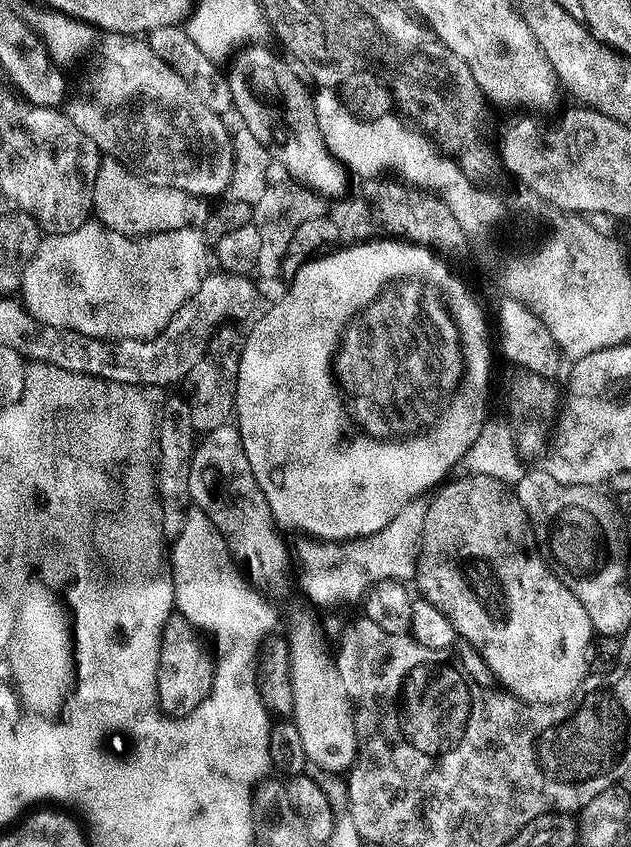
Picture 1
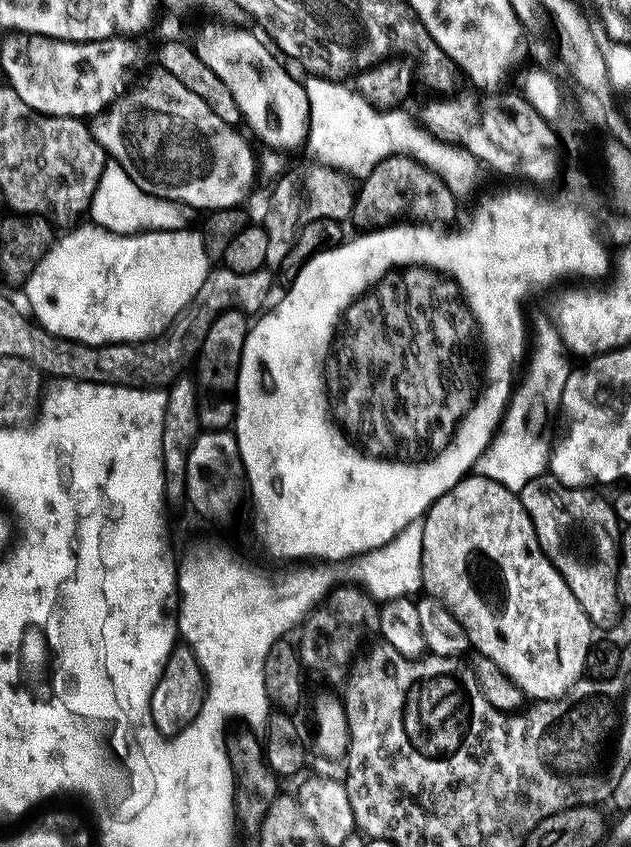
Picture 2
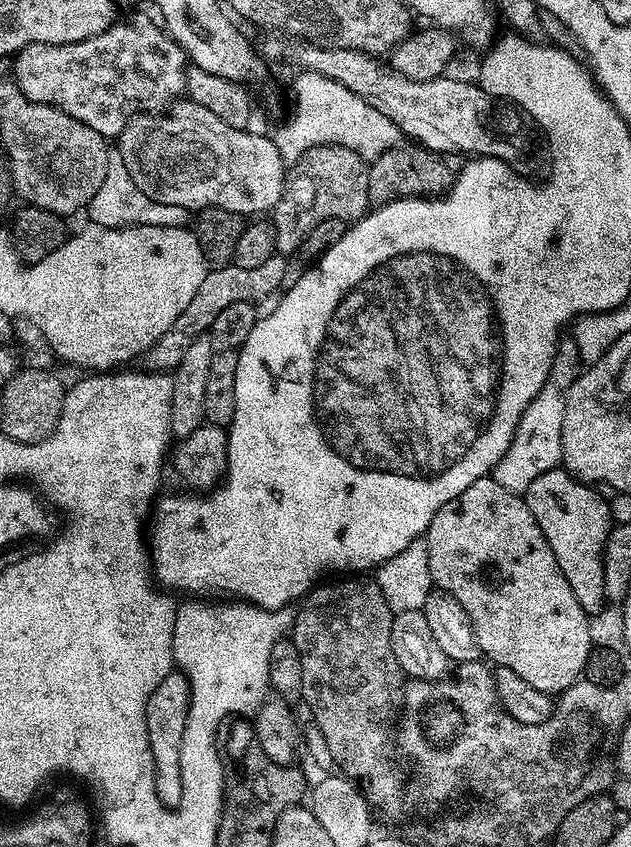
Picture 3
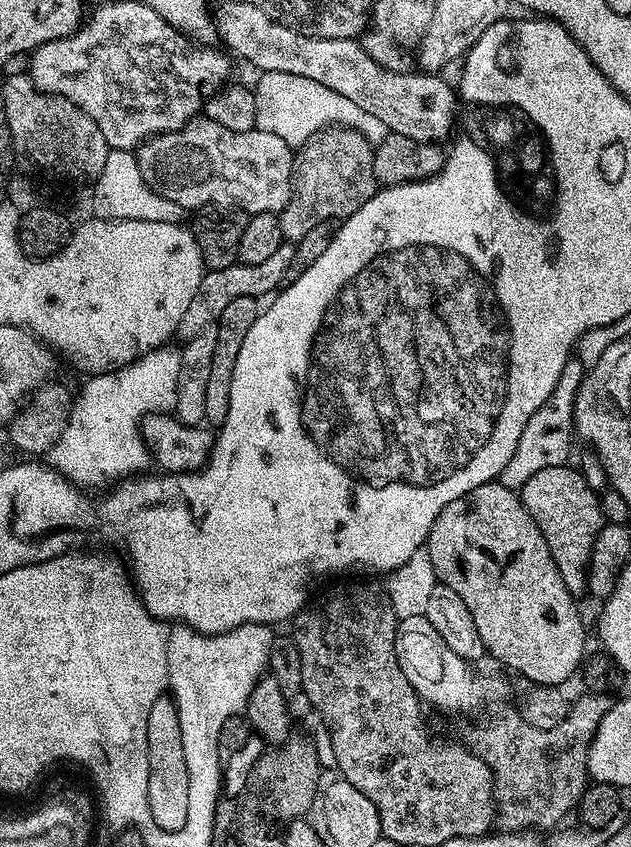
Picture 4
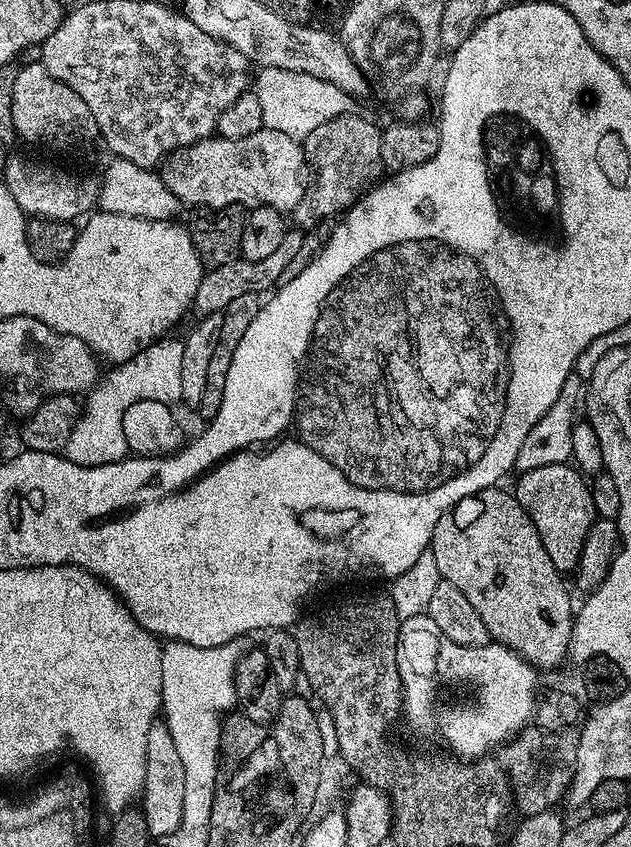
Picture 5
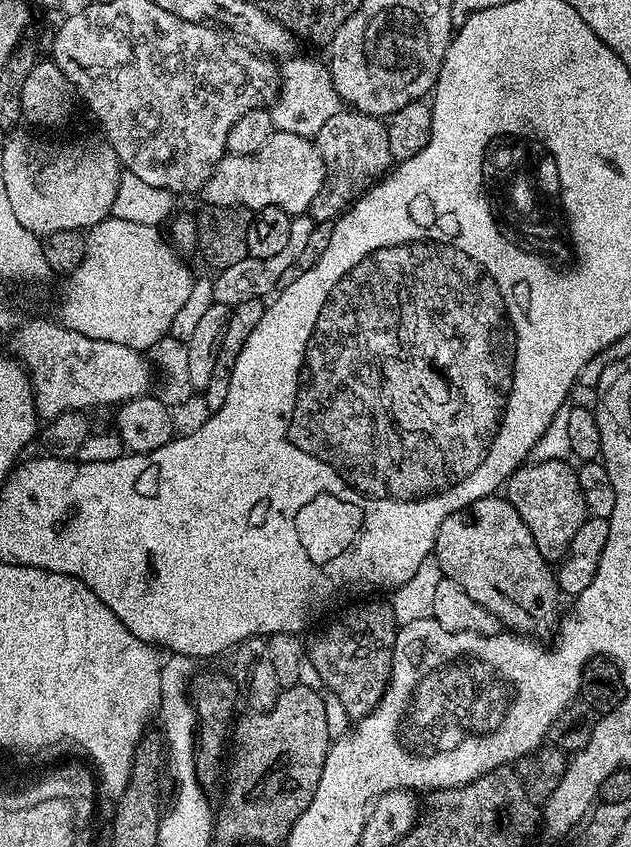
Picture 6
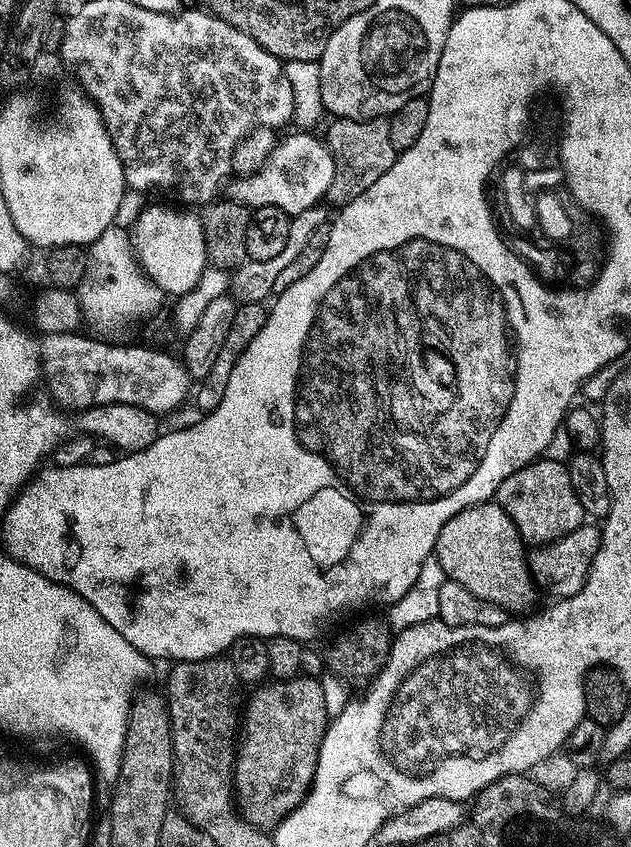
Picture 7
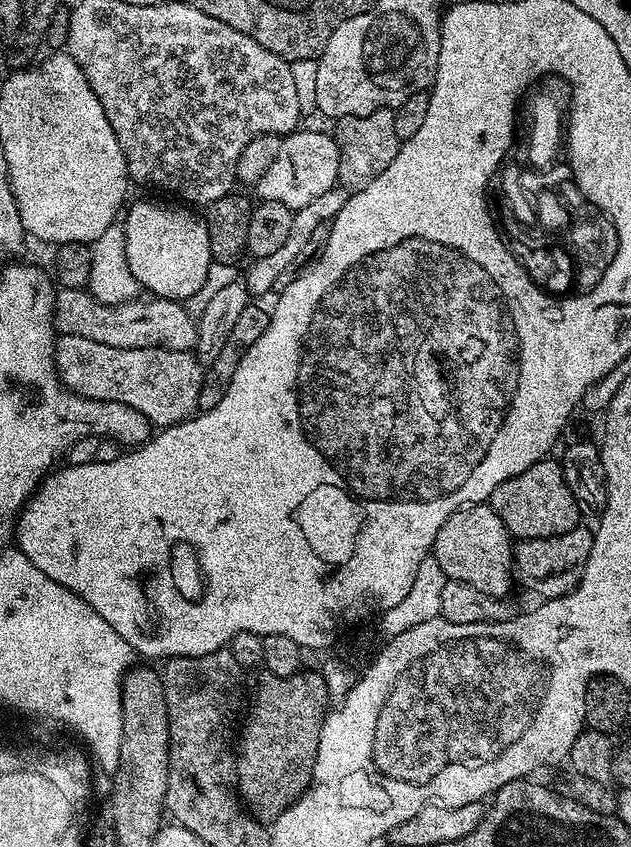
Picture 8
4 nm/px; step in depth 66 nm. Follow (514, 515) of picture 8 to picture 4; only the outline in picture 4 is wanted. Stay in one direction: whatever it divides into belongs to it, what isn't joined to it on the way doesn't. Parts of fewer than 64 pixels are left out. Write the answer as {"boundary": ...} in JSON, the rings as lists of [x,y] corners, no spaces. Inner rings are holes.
{"boundary":[[[550,466],[546,470],[538,470],[538,474],[534,474],[534,478],[530,478],[530,482],[518,490],[518,495],[530,518],[534,518],[538,530],[542,530],[542,538],[546,538],[546,546],[550,546],[550,558],[554,558],[554,566],[558,566],[558,574],[562,574],[566,590],[570,590],[573,597],[583,597],[588,587],[588,563],[594,550],[594,538],[598,538],[598,530],[602,530],[605,525],[597,490],[595,492],[588,485],[587,478],[575,472],[572,466]]]}

